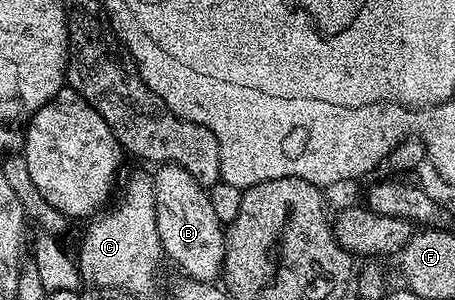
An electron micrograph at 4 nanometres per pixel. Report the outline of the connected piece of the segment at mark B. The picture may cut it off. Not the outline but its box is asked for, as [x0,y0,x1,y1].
[153,163,226,283]

